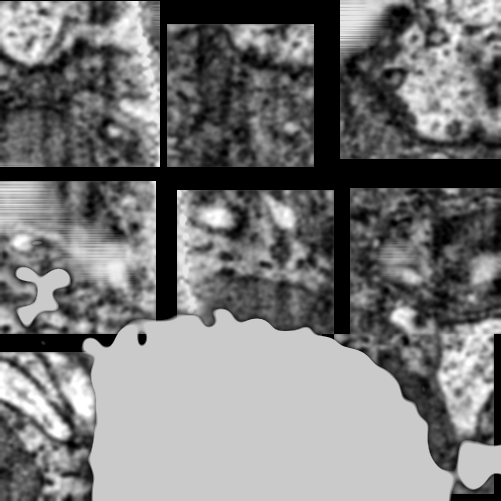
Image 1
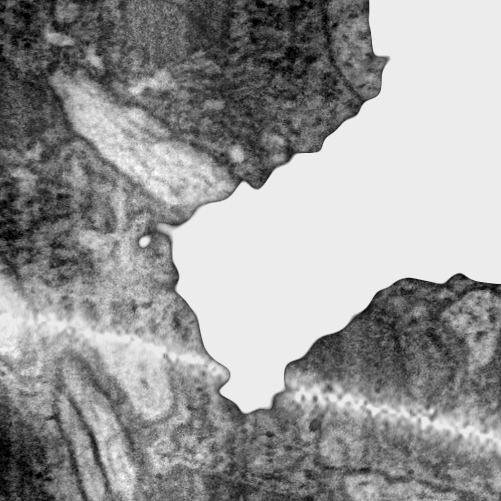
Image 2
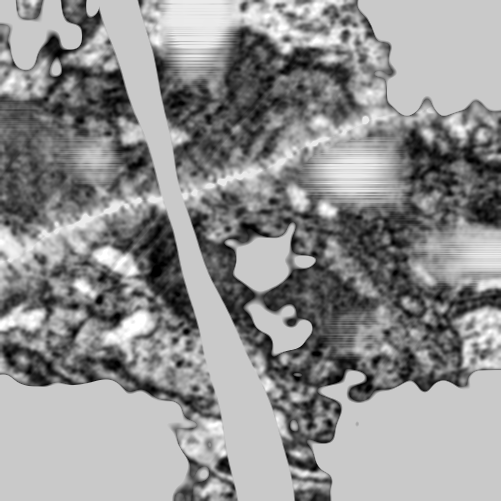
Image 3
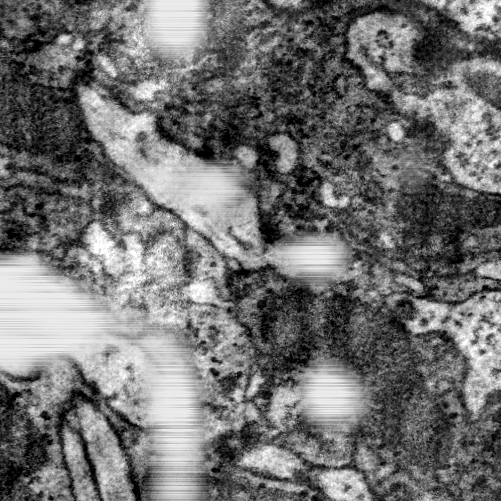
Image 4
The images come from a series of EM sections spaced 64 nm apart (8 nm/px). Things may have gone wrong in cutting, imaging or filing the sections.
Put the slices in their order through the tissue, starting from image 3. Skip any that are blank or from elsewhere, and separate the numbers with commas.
3, 1, 4, 2

